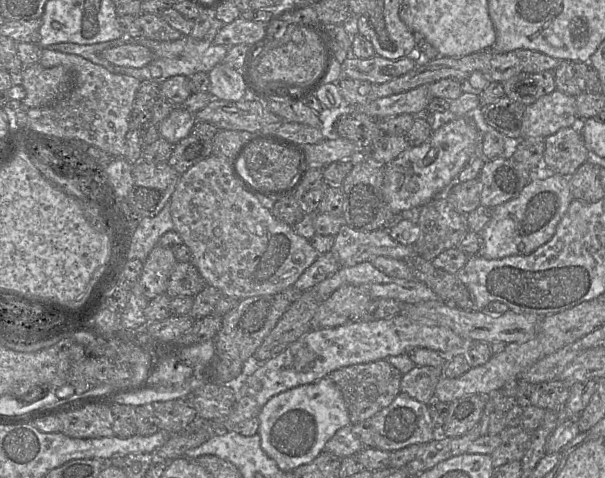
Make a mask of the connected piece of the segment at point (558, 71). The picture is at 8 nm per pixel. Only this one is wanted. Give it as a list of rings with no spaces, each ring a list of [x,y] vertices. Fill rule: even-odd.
[[[562,60],[554,69],[556,89],[573,97],[586,91],[589,63]]]

